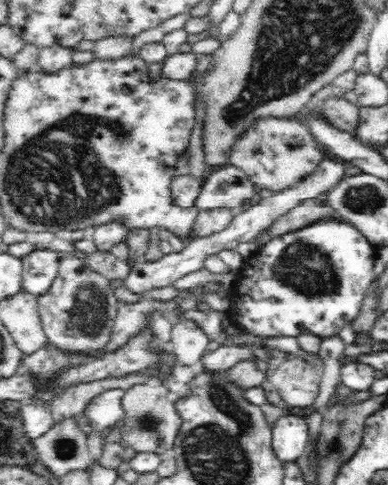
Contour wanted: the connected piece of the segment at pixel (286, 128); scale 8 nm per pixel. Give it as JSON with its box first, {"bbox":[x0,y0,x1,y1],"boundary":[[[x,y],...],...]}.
{"bbox":[229,118,326,193],"boundary":[[[260,118],[240,136],[232,146],[229,164],[242,169],[257,186],[280,193],[292,189],[316,171],[316,166],[326,157],[308,126],[290,118]]]}

